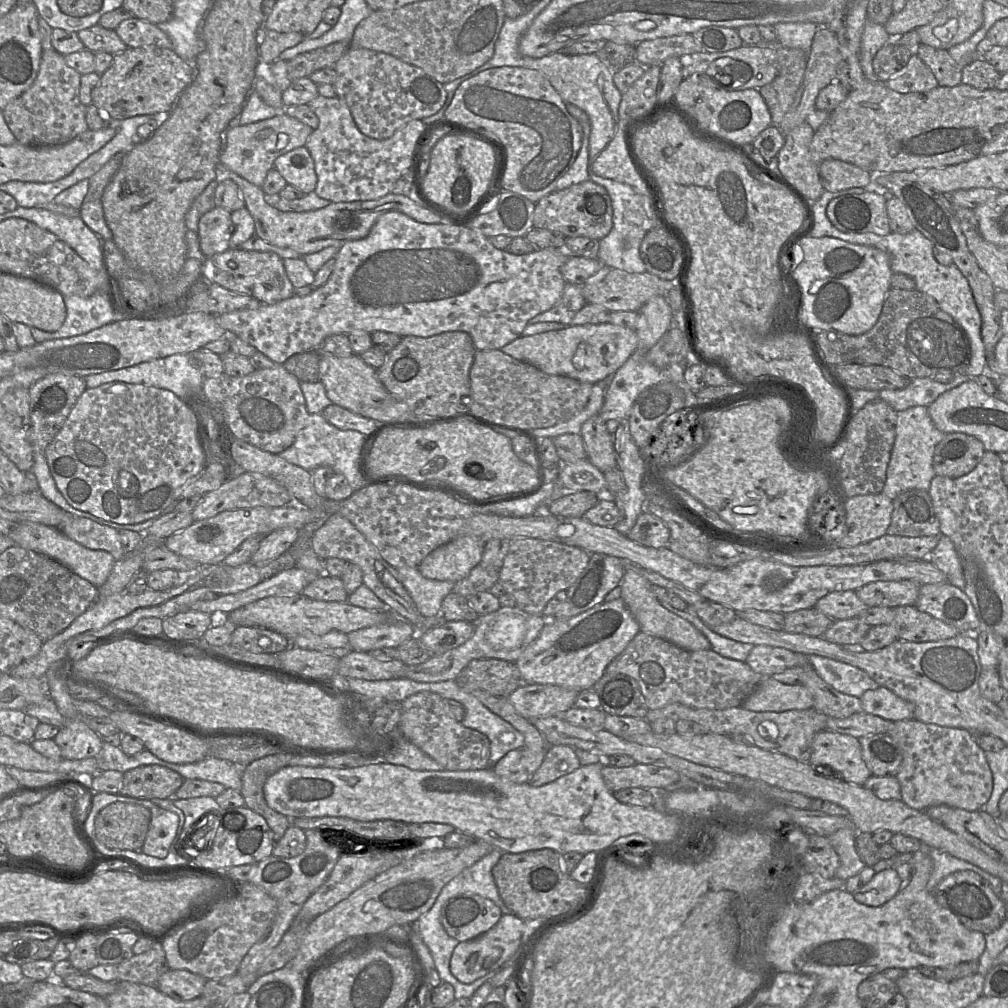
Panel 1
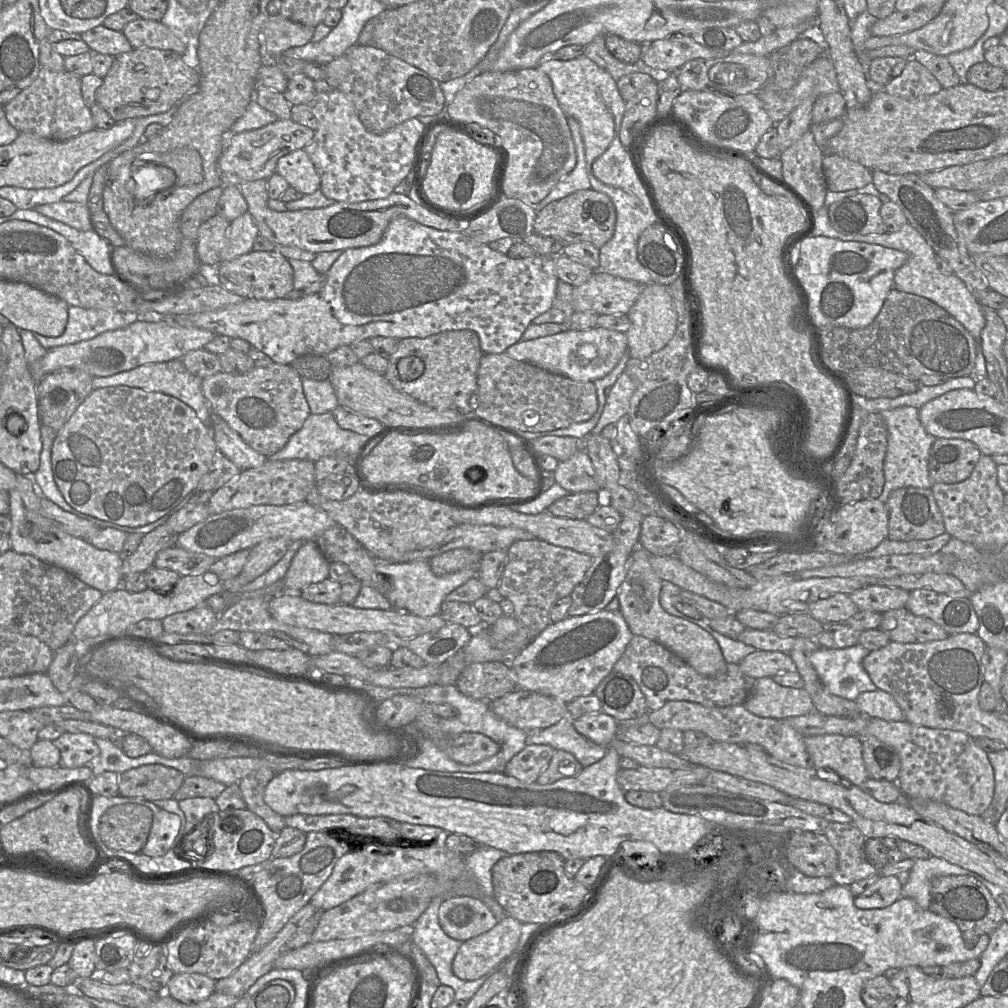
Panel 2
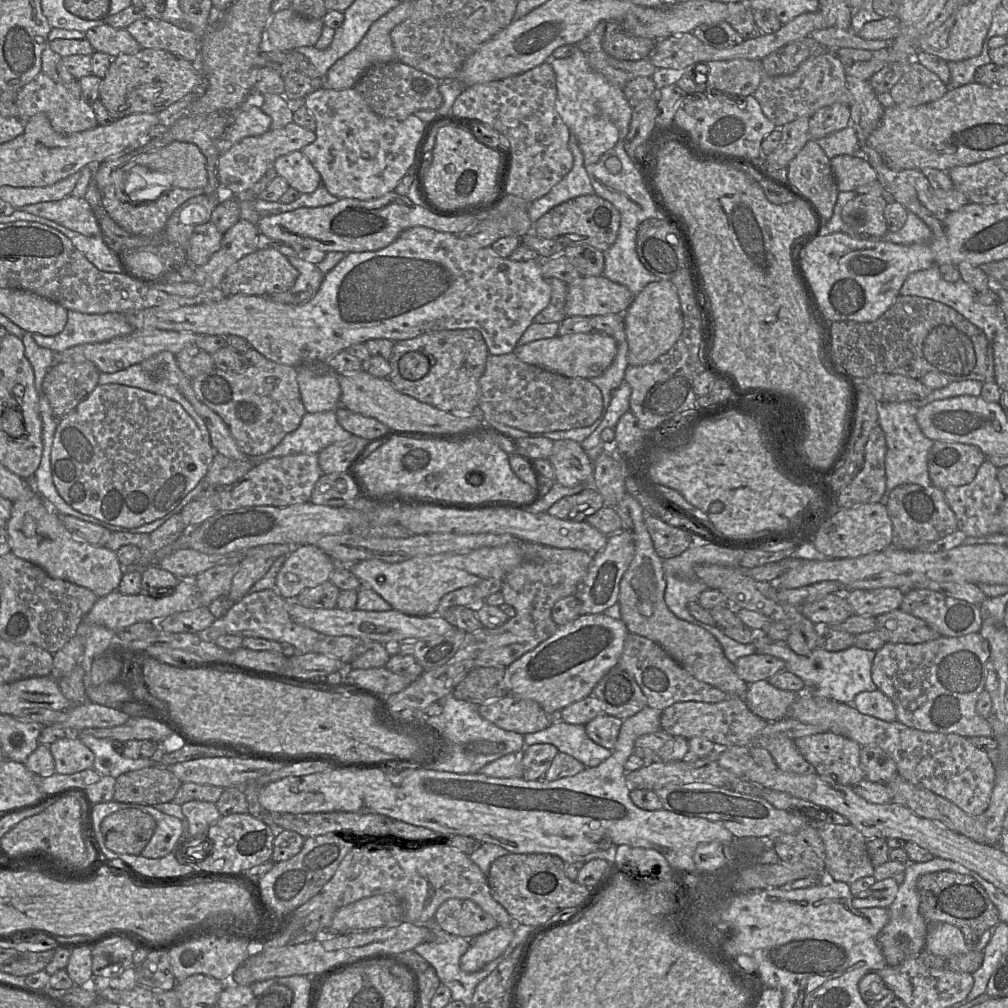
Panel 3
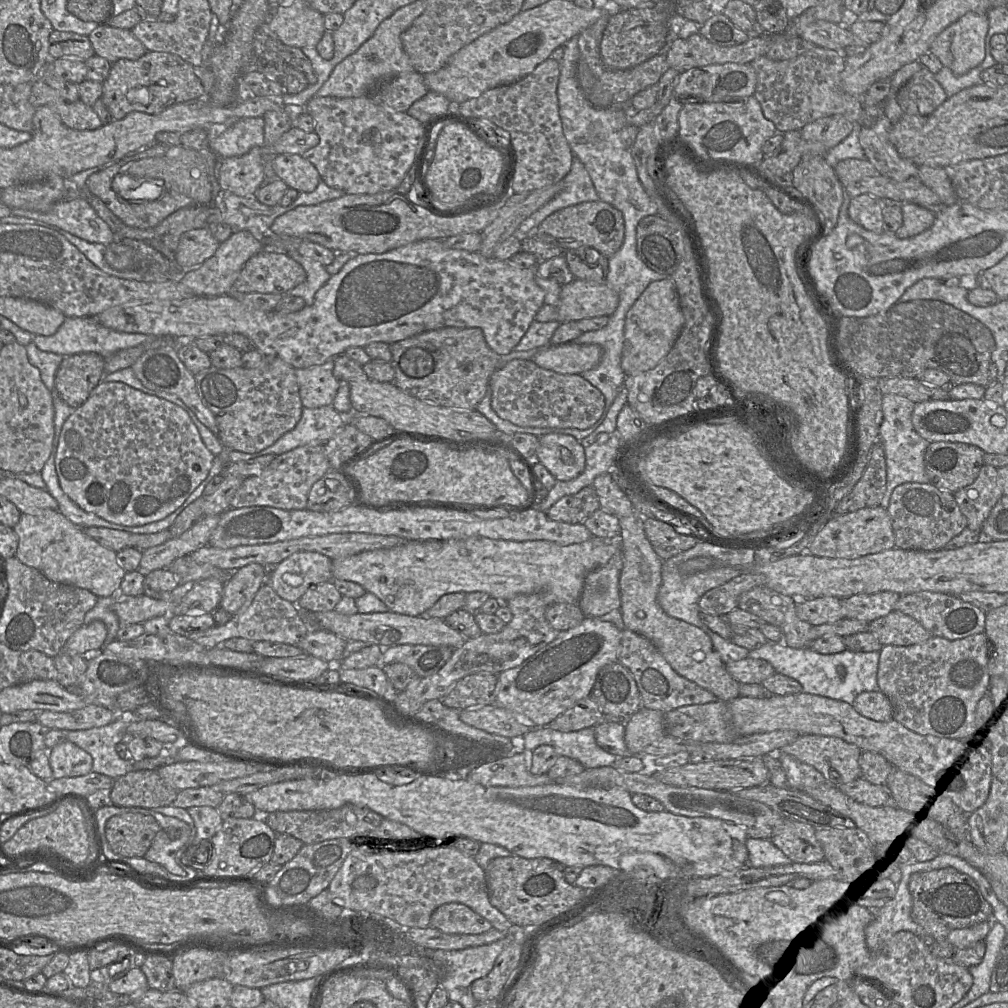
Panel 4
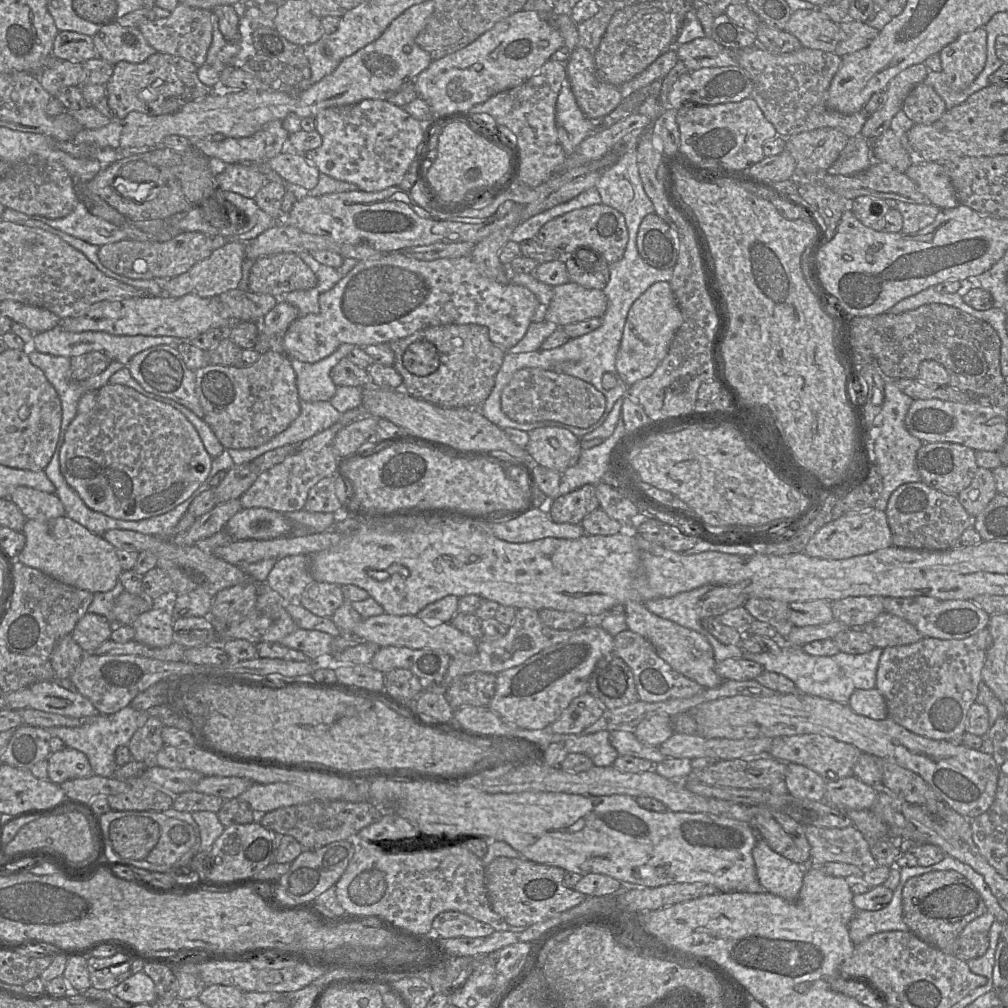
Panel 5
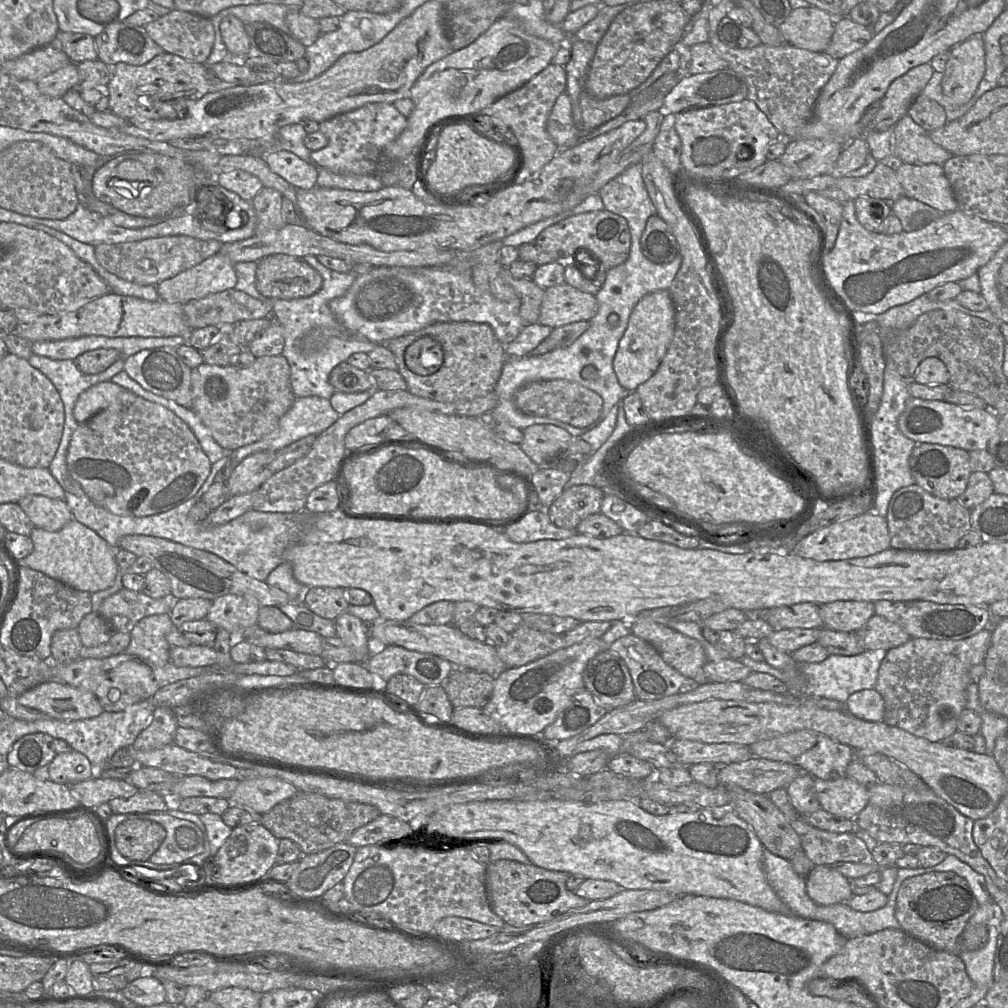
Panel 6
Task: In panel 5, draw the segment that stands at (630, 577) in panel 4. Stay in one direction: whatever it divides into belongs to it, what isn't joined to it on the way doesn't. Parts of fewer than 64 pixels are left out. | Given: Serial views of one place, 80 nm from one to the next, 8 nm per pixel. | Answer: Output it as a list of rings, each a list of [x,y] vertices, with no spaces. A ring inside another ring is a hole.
[[[628,601],[622,607],[622,611],[626,618],[627,629],[647,639],[654,646],[658,656],[675,671],[695,681],[703,688],[714,688],[723,682],[715,671],[717,662],[714,650],[701,634],[653,614],[643,602]]]

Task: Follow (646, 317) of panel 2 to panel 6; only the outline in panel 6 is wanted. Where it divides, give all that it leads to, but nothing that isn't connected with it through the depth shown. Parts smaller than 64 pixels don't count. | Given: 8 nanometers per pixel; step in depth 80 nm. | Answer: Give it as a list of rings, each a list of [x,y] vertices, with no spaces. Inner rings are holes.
[[[657,290],[643,296],[633,308],[627,328],[621,338],[614,357],[613,367],[621,386],[628,392],[636,391],[637,387],[646,382],[657,371],[670,342],[675,329],[675,308],[668,290]]]

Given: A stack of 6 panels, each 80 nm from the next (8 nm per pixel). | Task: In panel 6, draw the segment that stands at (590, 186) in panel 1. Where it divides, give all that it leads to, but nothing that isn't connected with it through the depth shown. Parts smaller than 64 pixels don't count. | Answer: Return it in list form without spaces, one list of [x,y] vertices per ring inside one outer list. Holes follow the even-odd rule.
[[[606,209],[570,216],[544,229],[534,242],[541,250],[550,253],[555,261],[575,259],[578,251],[586,251],[598,266],[606,271],[624,263],[630,253],[631,235],[626,219]]]

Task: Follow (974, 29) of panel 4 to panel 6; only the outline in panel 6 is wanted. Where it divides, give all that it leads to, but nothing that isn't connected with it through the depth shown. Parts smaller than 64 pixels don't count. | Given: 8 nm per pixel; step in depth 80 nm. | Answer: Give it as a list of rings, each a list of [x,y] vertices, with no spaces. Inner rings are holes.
[[[975,35],[949,50],[943,72],[942,91],[952,104],[963,105],[975,94],[985,73],[985,45],[982,35]]]

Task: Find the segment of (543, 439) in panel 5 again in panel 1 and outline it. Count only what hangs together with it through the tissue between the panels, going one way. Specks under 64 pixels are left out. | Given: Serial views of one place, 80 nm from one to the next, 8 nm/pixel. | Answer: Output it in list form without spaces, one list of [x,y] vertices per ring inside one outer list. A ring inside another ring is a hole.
[[[588,459],[573,463],[562,463],[558,480],[567,491],[567,494],[591,491],[599,496],[599,500],[602,500],[607,492],[607,481],[604,473]]]

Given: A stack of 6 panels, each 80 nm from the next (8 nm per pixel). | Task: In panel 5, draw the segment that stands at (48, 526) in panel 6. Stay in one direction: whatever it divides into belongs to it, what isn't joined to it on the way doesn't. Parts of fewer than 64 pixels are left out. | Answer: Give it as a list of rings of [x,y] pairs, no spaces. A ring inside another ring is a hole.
[[[18,486],[8,498],[18,506],[26,519],[49,520],[65,515],[63,503],[55,493]]]

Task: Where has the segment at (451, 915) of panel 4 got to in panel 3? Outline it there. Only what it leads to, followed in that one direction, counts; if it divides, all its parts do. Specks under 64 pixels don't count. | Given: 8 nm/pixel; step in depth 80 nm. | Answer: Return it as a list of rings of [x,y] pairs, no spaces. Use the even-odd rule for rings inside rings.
[[[450,898],[435,913],[435,920],[447,933],[473,938],[498,926],[497,921],[470,899]]]

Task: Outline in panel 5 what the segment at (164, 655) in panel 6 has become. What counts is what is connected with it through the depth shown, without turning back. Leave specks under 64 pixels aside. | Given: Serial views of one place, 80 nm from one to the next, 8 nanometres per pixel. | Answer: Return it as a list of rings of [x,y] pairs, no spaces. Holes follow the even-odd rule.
[[[169,600],[138,616],[132,626],[135,630],[135,641],[152,648],[170,645],[175,631]]]

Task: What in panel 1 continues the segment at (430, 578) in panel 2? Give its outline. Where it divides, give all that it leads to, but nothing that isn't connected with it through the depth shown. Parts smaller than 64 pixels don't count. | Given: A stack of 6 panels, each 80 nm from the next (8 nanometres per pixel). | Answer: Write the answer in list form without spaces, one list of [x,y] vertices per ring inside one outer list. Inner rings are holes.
[[[418,567],[398,568],[397,573],[399,581],[413,599],[419,612],[424,617],[439,617],[442,601],[453,591],[456,583],[425,578]]]

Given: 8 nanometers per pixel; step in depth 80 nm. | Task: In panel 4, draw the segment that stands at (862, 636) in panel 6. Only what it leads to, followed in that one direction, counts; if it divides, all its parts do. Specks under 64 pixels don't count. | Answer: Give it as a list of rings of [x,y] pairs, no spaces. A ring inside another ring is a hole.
[[[895,610],[870,622],[868,632],[883,646],[910,646],[923,643],[932,637],[914,618]]]

